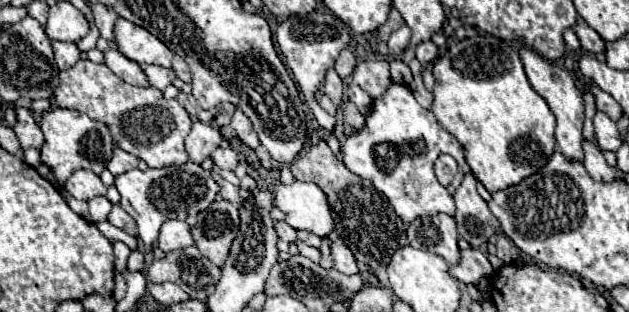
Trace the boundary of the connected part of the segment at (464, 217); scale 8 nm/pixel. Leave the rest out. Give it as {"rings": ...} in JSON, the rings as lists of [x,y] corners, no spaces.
{"rings":[[[465,174],[461,186],[455,192],[457,204],[455,222],[461,238],[467,240],[473,248],[481,248],[499,230],[499,222],[491,214],[487,202],[477,194],[475,184],[477,184],[475,176]]]}

